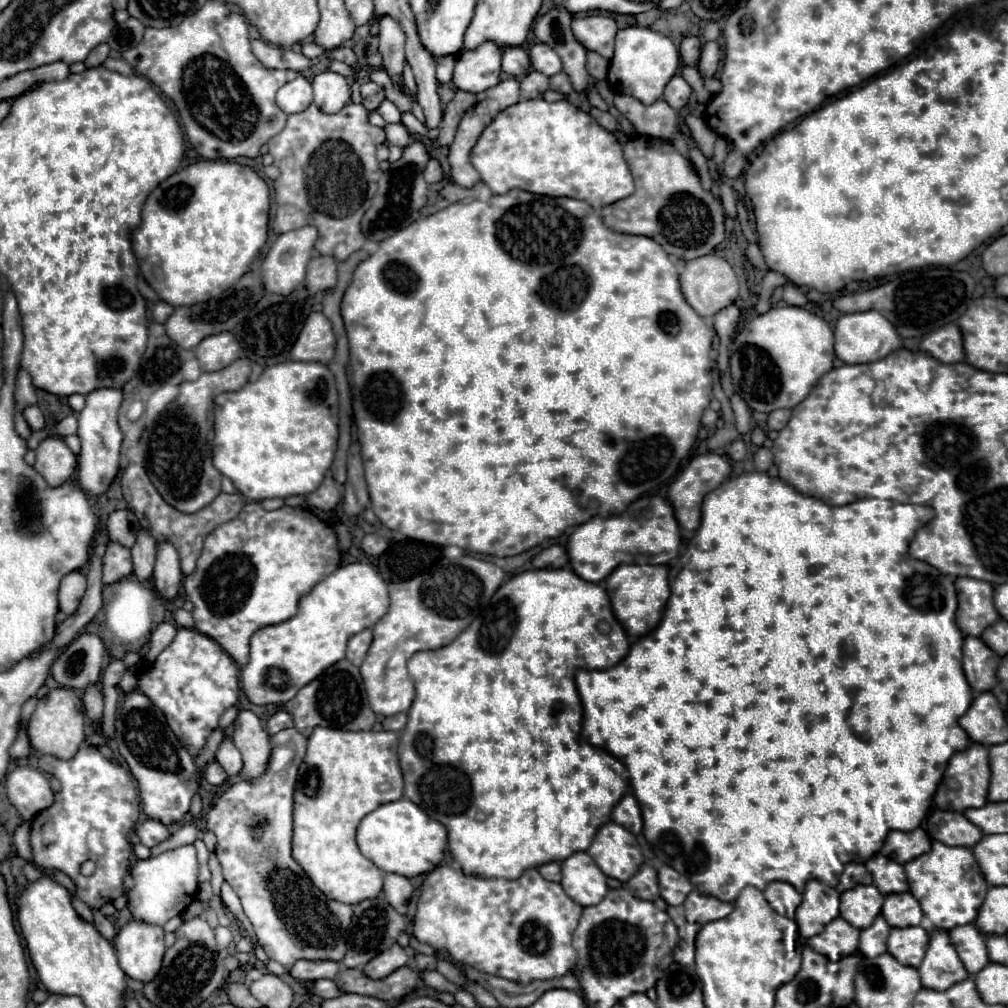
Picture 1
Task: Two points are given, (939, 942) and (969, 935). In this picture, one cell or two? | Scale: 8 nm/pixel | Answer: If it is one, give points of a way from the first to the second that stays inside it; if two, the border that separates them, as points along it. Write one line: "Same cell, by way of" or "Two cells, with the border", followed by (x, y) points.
Two cells, with the border (949, 931), (952, 944), (970, 976)

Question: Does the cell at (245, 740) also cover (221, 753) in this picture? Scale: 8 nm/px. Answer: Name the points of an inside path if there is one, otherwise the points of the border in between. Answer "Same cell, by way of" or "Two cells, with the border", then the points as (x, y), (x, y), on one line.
Two cells, with the border (229, 733), (236, 748), (238, 748), (242, 755), (243, 770), (240, 770), (238, 778)

